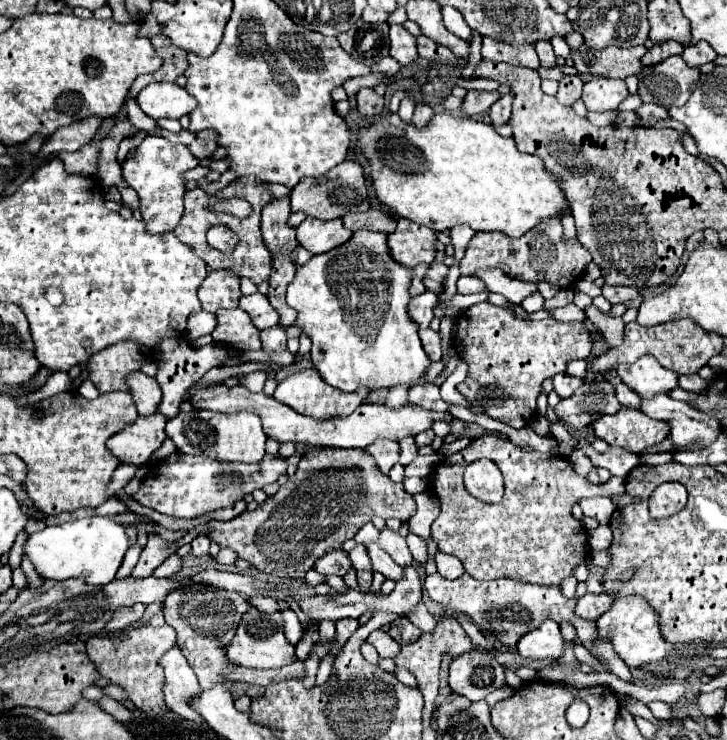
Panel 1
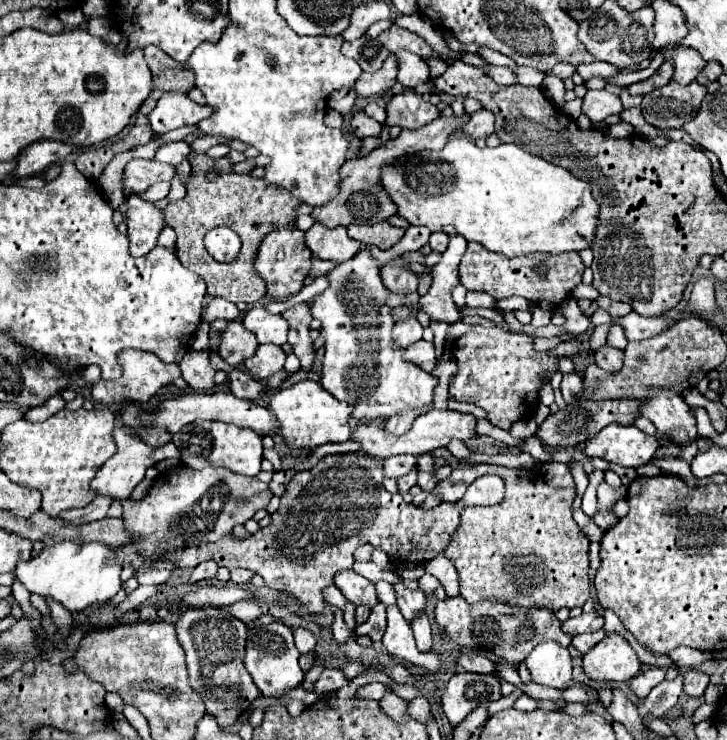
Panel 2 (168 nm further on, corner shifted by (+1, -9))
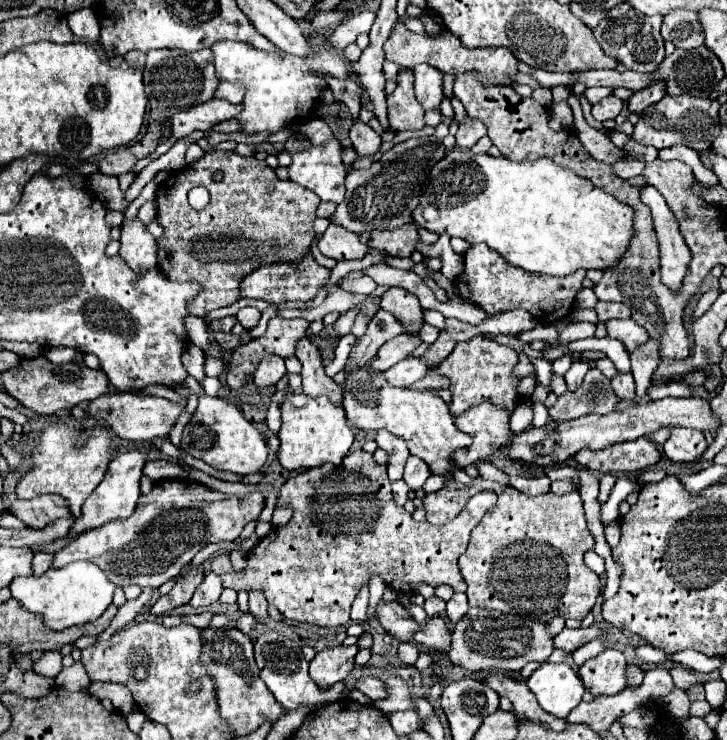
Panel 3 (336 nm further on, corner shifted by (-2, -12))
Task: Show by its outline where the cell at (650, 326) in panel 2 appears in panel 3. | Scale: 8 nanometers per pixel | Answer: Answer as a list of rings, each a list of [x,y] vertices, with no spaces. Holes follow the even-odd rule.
[[[627,318],[627,320],[609,320],[607,322],[607,336],[619,340],[625,350],[631,354],[637,346],[645,344],[647,340],[647,332],[643,326],[639,326],[635,320]]]

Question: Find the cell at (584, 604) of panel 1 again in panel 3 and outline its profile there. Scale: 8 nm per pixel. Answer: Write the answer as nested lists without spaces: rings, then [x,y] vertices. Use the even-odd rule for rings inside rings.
[[[589,626],[589,628],[577,628],[577,630],[571,630],[571,628],[563,628],[555,638],[553,638],[553,648],[559,648],[567,654],[571,654],[573,650],[581,648],[583,644],[595,640],[597,636],[601,636],[601,628],[599,626]]]

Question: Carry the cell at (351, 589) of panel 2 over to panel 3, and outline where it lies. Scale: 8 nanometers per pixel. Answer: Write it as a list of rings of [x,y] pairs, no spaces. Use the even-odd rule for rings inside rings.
[[[381,602],[377,606],[377,620],[381,622],[387,634],[401,642],[411,640],[419,628],[413,616],[399,602]]]

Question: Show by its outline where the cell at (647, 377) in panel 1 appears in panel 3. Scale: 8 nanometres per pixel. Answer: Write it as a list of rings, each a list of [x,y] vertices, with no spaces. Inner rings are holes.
[[[671,428],[671,436],[663,450],[673,462],[697,462],[707,450],[707,440],[701,432],[691,428]]]

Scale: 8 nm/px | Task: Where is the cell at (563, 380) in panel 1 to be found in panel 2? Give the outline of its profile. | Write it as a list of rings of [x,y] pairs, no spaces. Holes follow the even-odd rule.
[[[576,373],[564,375],[562,385],[560,385],[560,391],[562,391],[564,401],[566,401],[566,403],[572,403],[576,397],[580,397],[580,391],[582,391],[582,377],[576,375]]]

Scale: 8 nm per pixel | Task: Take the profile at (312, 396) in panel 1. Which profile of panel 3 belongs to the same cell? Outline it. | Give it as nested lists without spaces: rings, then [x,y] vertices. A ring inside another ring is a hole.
[[[291,394],[281,406],[281,428],[279,428],[279,464],[293,472],[299,468],[317,468],[327,462],[339,466],[353,444],[353,430],[347,424],[343,408],[335,408],[327,396],[309,398],[305,394]]]

